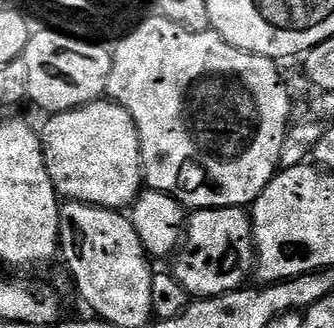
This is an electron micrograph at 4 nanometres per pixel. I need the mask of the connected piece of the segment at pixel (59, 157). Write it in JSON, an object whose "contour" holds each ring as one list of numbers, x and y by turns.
{"contour":[[95,101,79,107,77,111,60,111,51,114,47,119,50,120,40,127,42,152,48,177,59,196,66,201,106,207,109,211,129,208,144,187,140,137,130,114,119,103]]}

